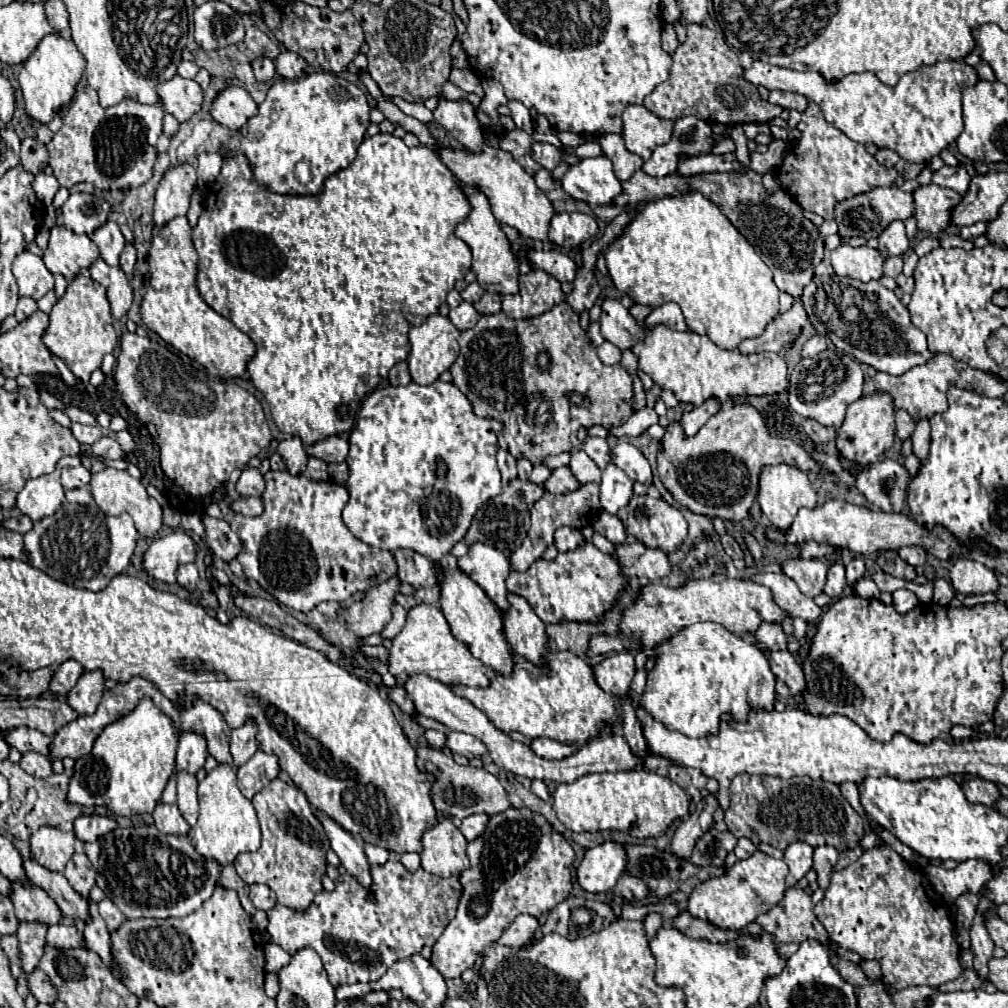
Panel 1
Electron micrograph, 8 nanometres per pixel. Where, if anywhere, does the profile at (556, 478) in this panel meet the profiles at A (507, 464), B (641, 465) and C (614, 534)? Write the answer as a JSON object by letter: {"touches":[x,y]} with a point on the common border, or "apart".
{"A":"apart","B":"apart","C":"apart"}

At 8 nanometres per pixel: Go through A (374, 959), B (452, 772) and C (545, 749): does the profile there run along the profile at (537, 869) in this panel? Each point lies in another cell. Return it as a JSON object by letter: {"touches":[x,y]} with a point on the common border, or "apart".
{"A":{"touches":[455,912]},"B":{"touches":[500,812]},"C":"apart"}

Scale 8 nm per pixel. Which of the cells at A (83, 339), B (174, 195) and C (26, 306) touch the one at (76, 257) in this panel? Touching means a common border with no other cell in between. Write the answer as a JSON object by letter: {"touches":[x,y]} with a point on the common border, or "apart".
{"A":{"touches":[76,275]},"B":"apart","C":"apart"}

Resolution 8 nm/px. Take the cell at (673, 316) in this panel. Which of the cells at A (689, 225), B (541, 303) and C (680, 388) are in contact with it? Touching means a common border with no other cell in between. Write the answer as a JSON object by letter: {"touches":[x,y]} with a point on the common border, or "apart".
{"A":{"touches":[680,310]},"B":"apart","C":{"touches":[666,326]}}

